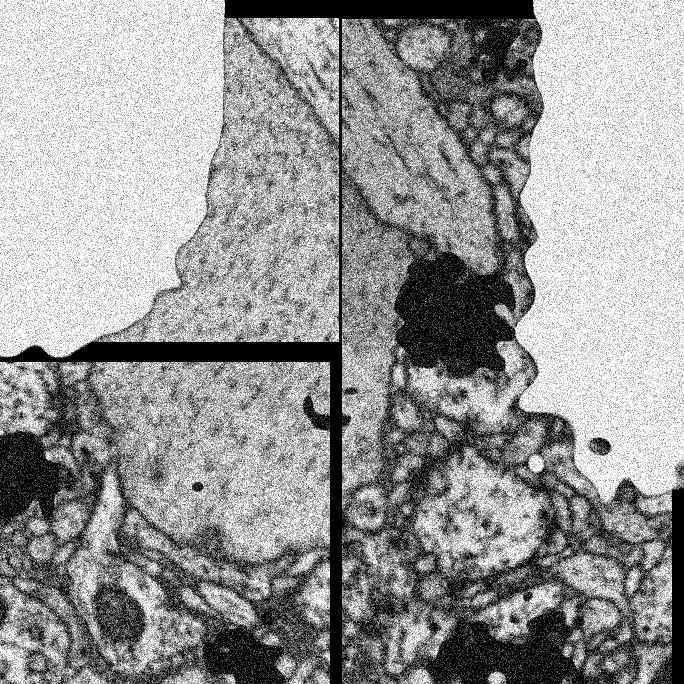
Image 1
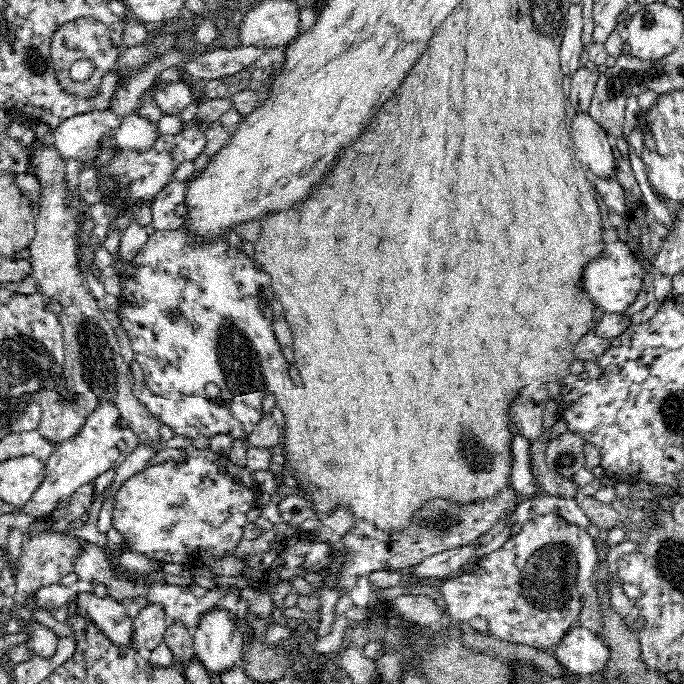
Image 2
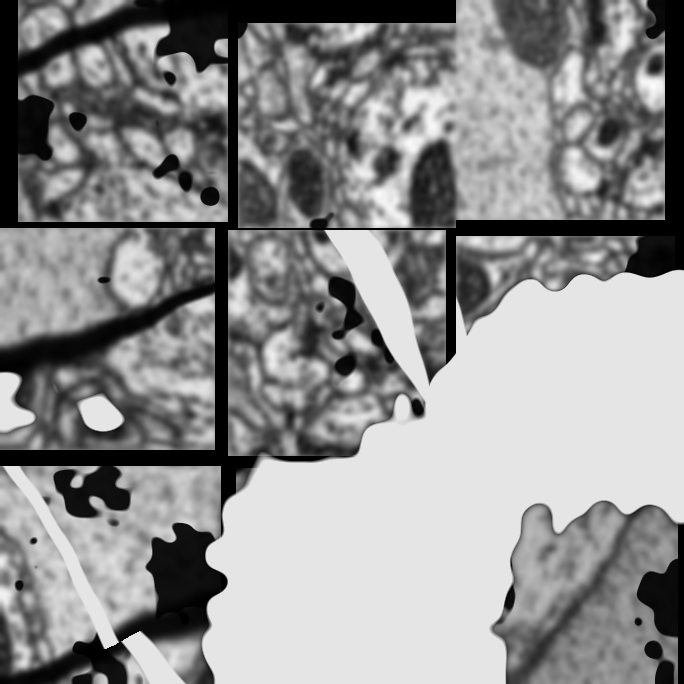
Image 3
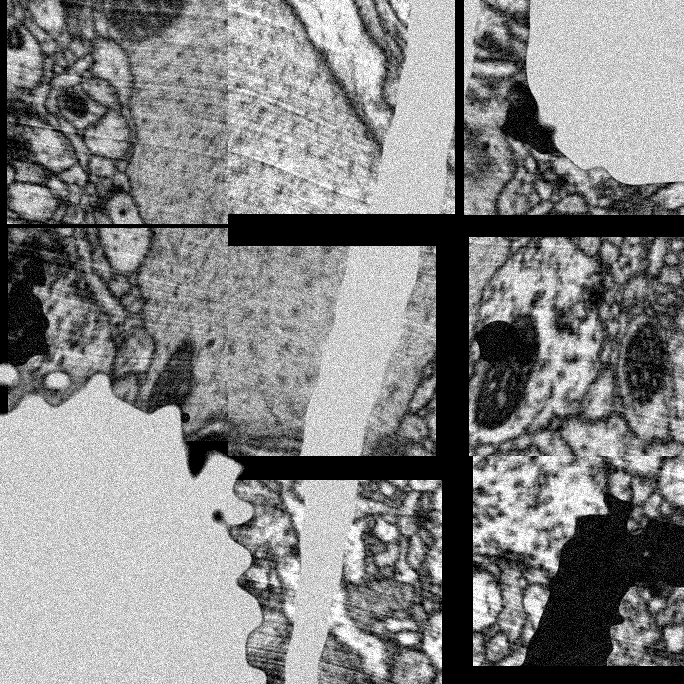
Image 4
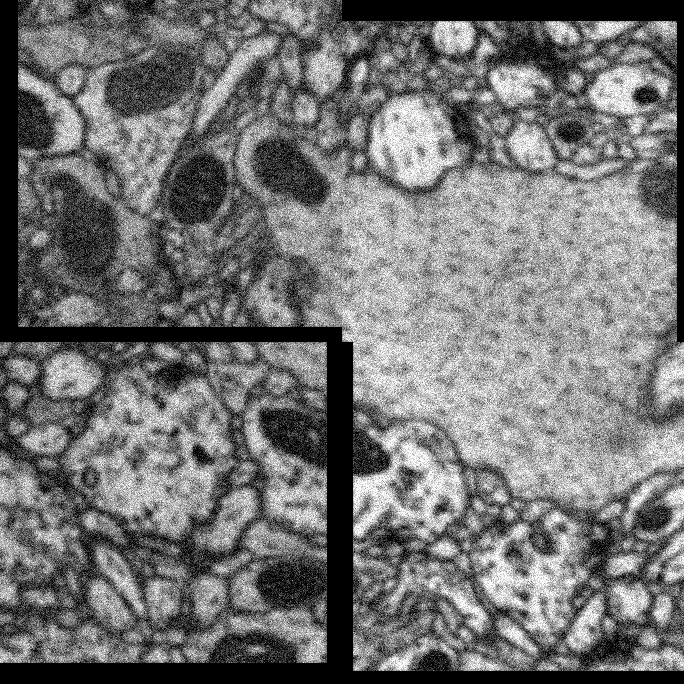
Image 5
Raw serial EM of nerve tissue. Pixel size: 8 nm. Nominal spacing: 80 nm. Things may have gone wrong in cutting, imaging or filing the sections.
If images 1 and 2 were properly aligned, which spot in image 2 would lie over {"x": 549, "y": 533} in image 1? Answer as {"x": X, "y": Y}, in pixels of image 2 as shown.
{"x": 112, "y": 516}

